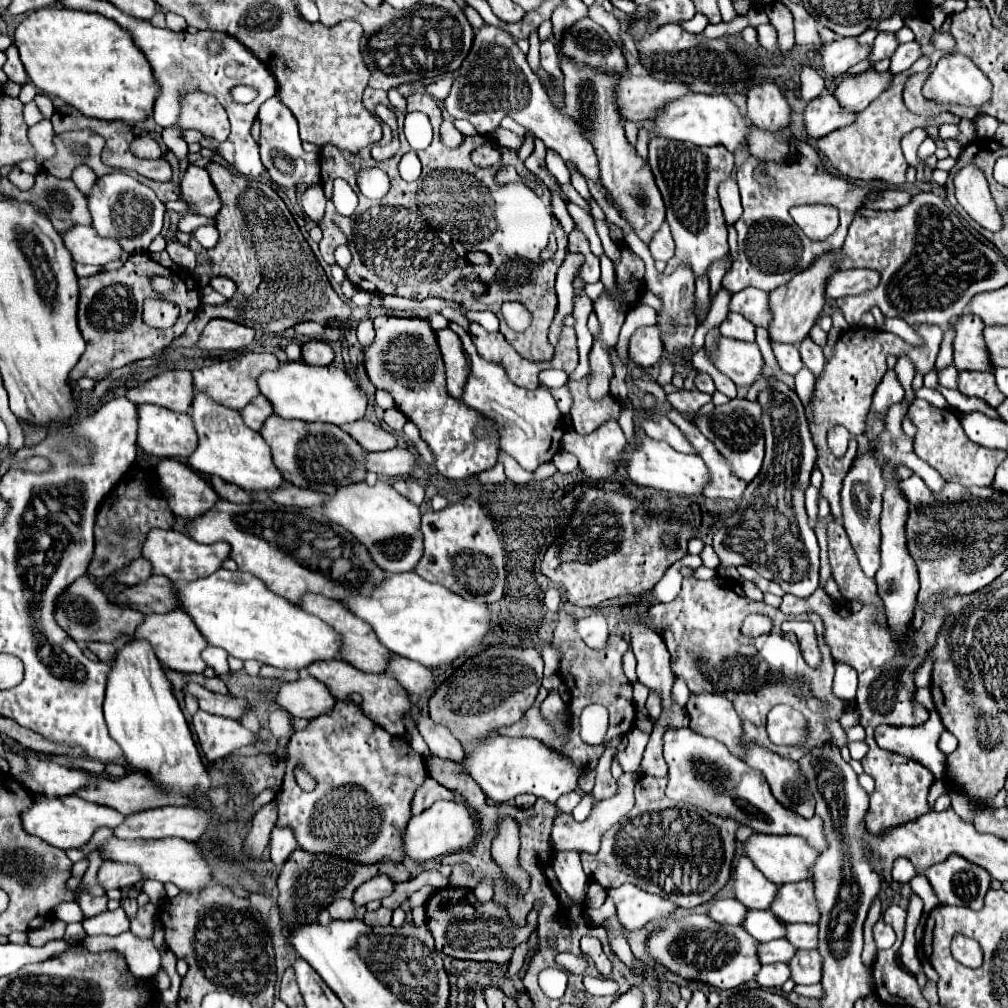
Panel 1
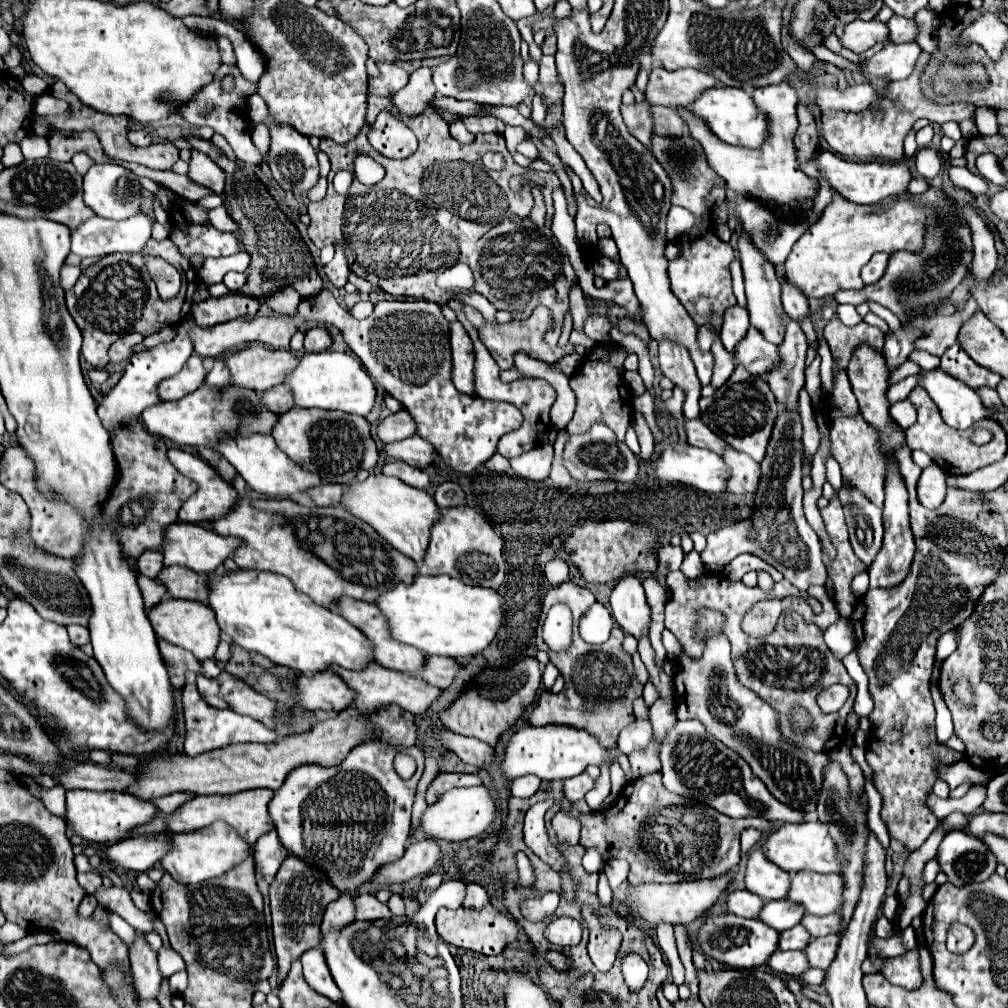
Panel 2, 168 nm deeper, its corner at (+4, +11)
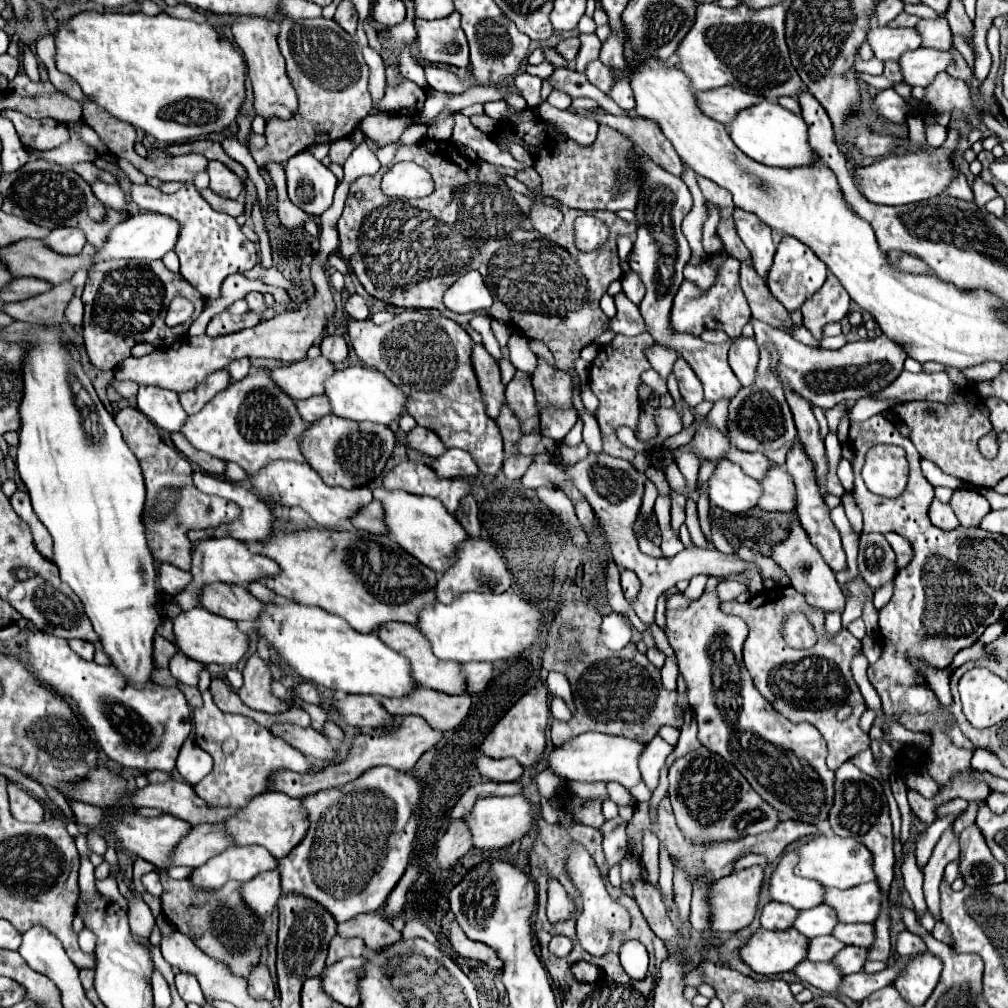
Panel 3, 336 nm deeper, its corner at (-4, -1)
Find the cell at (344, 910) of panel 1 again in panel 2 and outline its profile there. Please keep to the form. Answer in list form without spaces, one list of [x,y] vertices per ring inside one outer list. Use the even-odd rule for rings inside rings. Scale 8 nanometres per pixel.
[[[340,896],[336,902],[328,904],[322,920],[322,932],[330,932],[332,928],[344,928],[354,920],[354,904],[352,896]]]

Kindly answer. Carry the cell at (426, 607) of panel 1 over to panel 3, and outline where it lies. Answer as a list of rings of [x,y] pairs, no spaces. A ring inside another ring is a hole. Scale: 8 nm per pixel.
[[[464,592],[452,604],[434,602],[420,610],[416,628],[430,642],[432,652],[440,660],[454,662],[494,662],[518,656],[526,646],[538,640],[540,610],[532,608],[514,592],[476,594]]]

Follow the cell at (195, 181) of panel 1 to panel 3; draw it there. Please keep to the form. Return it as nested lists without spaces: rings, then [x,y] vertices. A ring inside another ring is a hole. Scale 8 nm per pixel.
[[[208,162],[208,168],[206,168],[208,176],[210,176],[210,190],[220,194],[222,198],[232,198],[236,200],[244,188],[242,180],[234,174],[234,172],[228,172],[228,168],[224,168],[224,164],[220,162]]]

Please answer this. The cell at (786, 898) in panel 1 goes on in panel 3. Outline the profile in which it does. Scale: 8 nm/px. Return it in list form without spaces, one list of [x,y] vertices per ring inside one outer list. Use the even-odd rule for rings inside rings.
[[[876,882],[848,890],[826,888],[824,904],[836,912],[838,922],[874,922],[880,912],[880,888]]]

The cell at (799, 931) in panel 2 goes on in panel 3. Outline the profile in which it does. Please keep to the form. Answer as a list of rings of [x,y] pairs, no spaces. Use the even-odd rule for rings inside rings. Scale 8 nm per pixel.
[[[818,936],[808,942],[806,958],[810,962],[828,962],[840,948],[844,948],[844,944],[840,944],[840,940],[836,940],[834,936]]]

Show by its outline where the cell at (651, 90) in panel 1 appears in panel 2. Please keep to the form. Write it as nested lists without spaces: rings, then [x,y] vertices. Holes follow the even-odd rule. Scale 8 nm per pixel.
[[[654,68],[648,80],[646,100],[650,104],[672,106],[672,108],[690,106],[700,92],[714,88],[718,84],[720,80],[694,68],[684,68],[674,72],[668,72],[664,68]]]

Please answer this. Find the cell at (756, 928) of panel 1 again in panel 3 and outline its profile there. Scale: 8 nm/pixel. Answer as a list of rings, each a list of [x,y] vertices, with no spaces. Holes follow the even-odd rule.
[[[820,904],[812,910],[798,912],[792,928],[796,928],[806,938],[816,938],[816,936],[822,936],[822,934],[830,934],[836,924],[838,924],[836,914],[828,906]]]

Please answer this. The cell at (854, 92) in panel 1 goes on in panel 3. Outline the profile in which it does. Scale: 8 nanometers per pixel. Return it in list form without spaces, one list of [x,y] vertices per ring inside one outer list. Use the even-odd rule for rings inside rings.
[[[918,48],[900,56],[900,72],[908,86],[922,86],[926,88],[934,76],[952,62],[948,52],[932,50],[932,48]]]

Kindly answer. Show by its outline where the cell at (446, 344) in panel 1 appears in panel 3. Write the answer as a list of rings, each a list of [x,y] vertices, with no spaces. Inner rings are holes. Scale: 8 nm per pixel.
[[[476,344],[472,350],[472,368],[478,378],[486,414],[490,418],[496,418],[500,412],[500,404],[504,402],[504,384],[500,382],[498,364],[492,360],[492,356],[486,352],[482,344]]]

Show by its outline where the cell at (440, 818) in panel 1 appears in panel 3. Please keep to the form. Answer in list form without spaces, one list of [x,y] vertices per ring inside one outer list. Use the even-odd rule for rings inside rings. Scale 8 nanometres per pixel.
[[[518,794],[508,798],[480,798],[462,820],[468,824],[472,846],[484,852],[492,852],[498,848],[506,848],[512,842],[520,840],[524,834],[528,834],[528,826],[532,824],[534,814],[530,802],[522,794]]]

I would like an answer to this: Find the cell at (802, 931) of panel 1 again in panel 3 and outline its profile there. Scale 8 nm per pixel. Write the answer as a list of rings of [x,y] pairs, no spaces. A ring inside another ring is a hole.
[[[836,924],[832,936],[844,944],[868,948],[872,944],[872,924]]]

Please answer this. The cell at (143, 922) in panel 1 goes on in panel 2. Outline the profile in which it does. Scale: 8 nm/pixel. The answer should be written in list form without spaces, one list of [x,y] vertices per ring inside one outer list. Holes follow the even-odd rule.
[[[136,934],[136,942],[130,948],[130,966],[132,966],[132,978],[134,978],[134,988],[138,992],[138,998],[158,1000],[162,974],[158,970],[156,954],[150,950],[150,946],[140,934]]]

